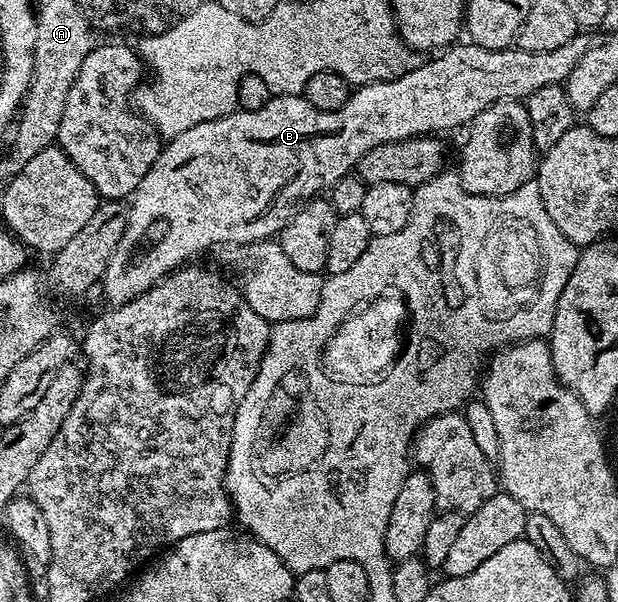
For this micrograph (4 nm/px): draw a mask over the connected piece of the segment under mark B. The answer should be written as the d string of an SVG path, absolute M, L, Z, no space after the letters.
M579 34L571 38L571 42L559 46L559 50L546 52L524 52L516 46L492 52L472 42L457 42L429 58L434 60L418 63L417 67L402 72L393 80L360 85L350 91L347 102L339 106L337 112L315 110L301 94L273 94L267 106L259 106L259 110L234 110L214 120L199 122L199 126L191 126L191 130L183 130L183 134L172 137L162 147L155 166L147 170L147 178L139 182L131 197L127 230L123 230L123 238L119 238L119 246L115 246L115 254L111 254L103 277L108 303L116 306L131 302L170 272L211 251L213 244L248 246L254 243L255 235L249 227L289 195L293 185L299 200L308 202L318 194L328 193L339 178L350 175L359 158L363 158L367 150L375 150L375 146L409 140L412 136L442 134L448 128L468 125L495 102L528 98L543 86L561 84L571 70L575 70L579 58L587 54L591 40L585 36L588 35Z

